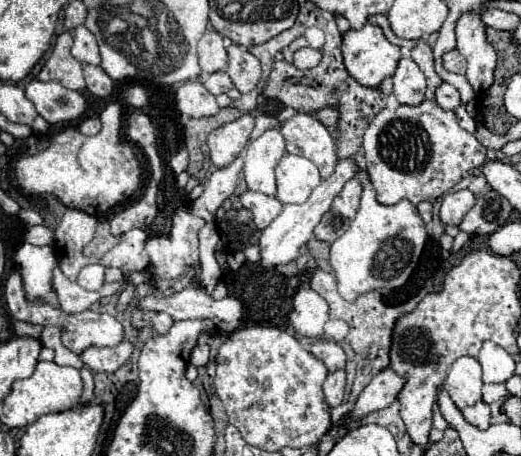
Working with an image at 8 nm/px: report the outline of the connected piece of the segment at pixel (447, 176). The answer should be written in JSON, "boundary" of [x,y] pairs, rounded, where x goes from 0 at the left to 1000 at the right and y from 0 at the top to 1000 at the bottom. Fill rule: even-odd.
{"boundary":[[[810,219],[798,232],[772,228],[756,246],[733,241],[702,281],[699,342],[706,355],[702,373],[722,417],[722,439],[729,447],[764,447],[768,439],[787,439],[798,452],[814,439],[833,443],[837,434],[856,425],[871,404],[879,404],[891,382],[925,364],[933,355],[933,325],[917,311],[910,294],[879,276],[871,246],[848,241],[833,219]]]}

